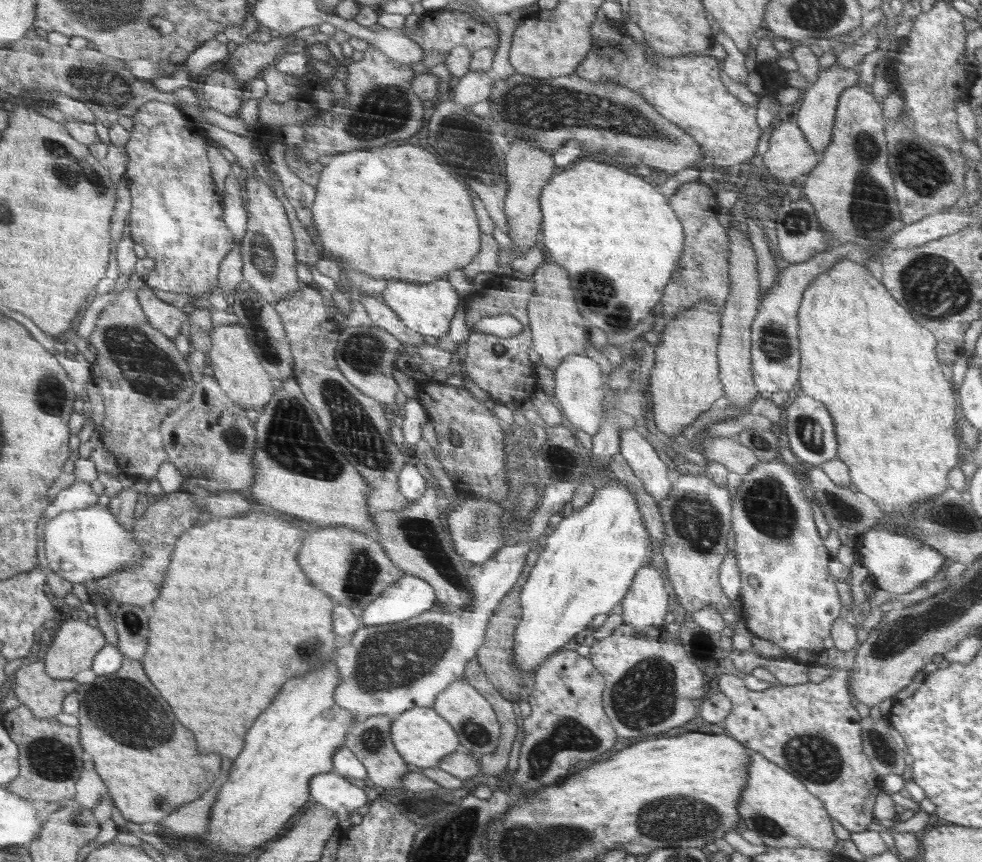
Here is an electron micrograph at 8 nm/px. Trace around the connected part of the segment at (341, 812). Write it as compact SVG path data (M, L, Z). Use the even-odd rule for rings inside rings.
M336 772L314 775L310 783L310 792L317 806L336 813L338 820L342 820L342 831L353 826L350 813L370 802L363 789L351 784Z

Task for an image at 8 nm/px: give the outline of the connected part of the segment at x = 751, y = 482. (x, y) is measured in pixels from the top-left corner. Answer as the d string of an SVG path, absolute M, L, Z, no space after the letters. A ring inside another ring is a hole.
M779 457L770 462L759 462L738 488L734 496L734 542L741 584L741 619L746 628L760 637L777 644L787 658L796 659L798 650L820 652L824 638L840 616L840 598L834 579L828 574L830 554L816 532L812 508L794 472Z

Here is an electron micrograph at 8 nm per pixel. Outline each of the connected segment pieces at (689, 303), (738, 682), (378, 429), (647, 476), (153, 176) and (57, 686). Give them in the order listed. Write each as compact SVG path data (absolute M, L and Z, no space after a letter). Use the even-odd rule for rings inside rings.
M700 180L689 181L670 198L670 204L674 204L674 212L684 227L685 248L684 254L678 260L678 272L673 272L665 295L662 296L662 317L667 322L676 319L679 314L705 302L706 299L713 302L720 312L724 312L728 288L731 288L731 282L728 282L730 236L718 222L716 194Z
M835 647L828 649L828 662L833 671L822 682L806 683L801 686L776 685L766 690L755 691L746 688L744 680L737 674L721 674L716 688L723 692L732 703L730 714L723 720L722 726L726 732L741 741L750 752L759 752L769 761L773 761L786 772L793 773L801 780L814 796L820 797L825 803L825 808L834 816L848 832L864 832L866 826L874 820L872 810L876 802L876 796L880 792L880 775L870 766L870 760L862 752L862 740L860 740L860 725L858 712L850 706L850 694L848 694L848 672L853 670L856 659L855 649L849 651L838 650Z
M304 284L299 291L290 295L289 299L282 299L281 302L272 303L271 306L280 315L286 339L290 342L290 351L294 359L294 372L291 377L296 378L297 383L301 385L305 400L313 406L314 412L317 413L332 442L337 443L337 447L341 449L349 464L358 470L369 488L372 488L368 498L369 508L374 511L398 512L410 506L411 503L402 496L398 488L398 476L404 466L404 456L396 448L396 444L390 440L390 422L380 406L380 401L366 396L356 385L350 384L349 379L338 369L335 349L340 326L336 324L336 319L328 314L328 306L324 306L324 298L320 291Z
M635 428L620 431L620 455L633 473L653 496L656 503L664 502L672 492L666 464L656 456L654 447Z
M154 101L145 104L141 111L134 117L135 127L131 134L130 142L126 148L131 156L129 169L126 177L132 184L133 194L133 211L129 223L129 234L141 244L148 252L148 255L156 259L157 267L147 279L146 284L150 287L167 290L168 292L178 292L182 294L202 294L203 292L215 292L220 290L220 273L222 272L223 262L228 258L228 255L235 249L234 248L234 233L227 223L225 217L225 200L224 189L219 186L213 175L213 161L209 155L209 140L210 135L205 127L190 117L184 110L176 107L175 103L165 103L162 101Z
M44 659L16 672L15 703L29 706L38 718L56 718L64 712L64 701L82 686L76 679L60 680L50 676Z

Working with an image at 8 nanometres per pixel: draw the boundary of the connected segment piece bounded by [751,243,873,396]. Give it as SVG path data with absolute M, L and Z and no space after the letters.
M848 243L815 254L810 260L783 265L775 283L759 301L759 307L751 324L752 379L760 394L769 396L777 392L796 393L799 383L799 340L797 312L806 288L819 274L825 273L833 264L844 259L863 264L873 254L859 244Z

